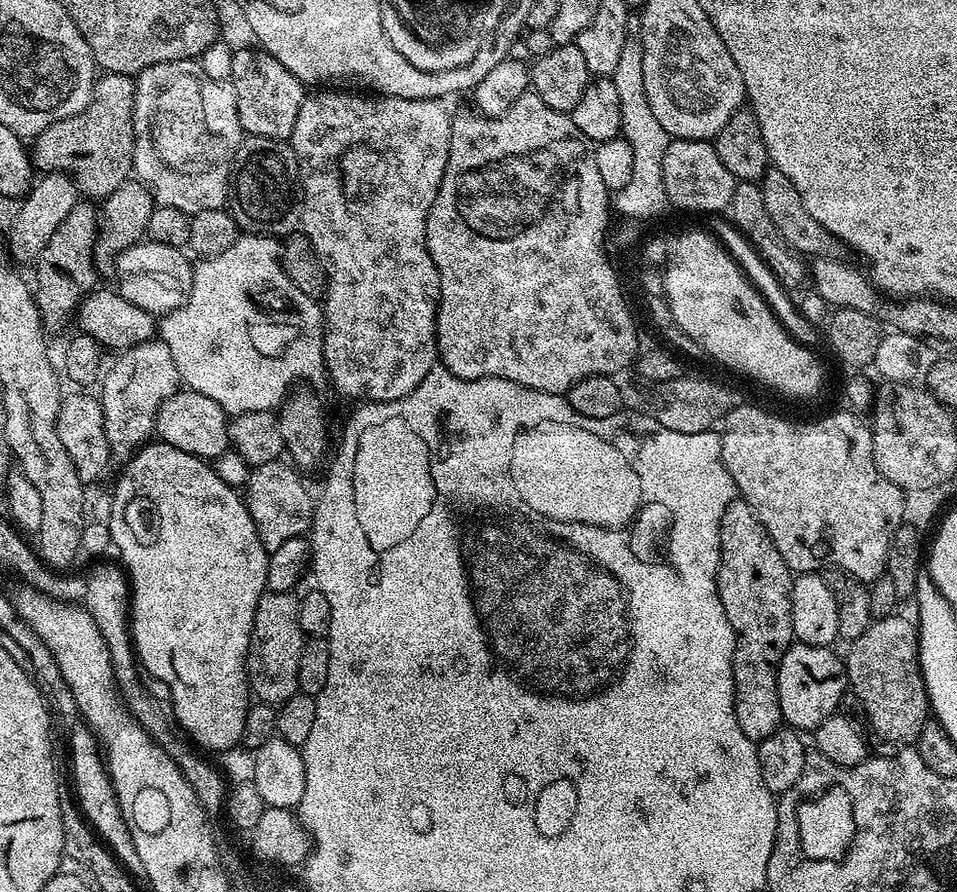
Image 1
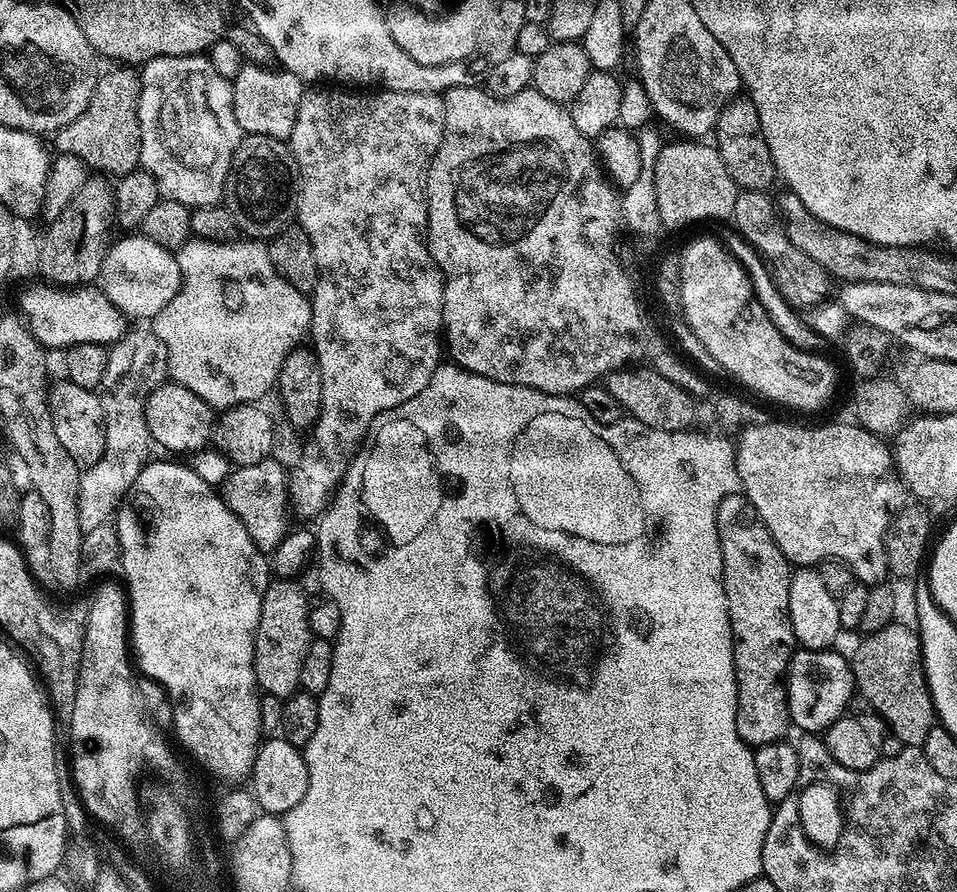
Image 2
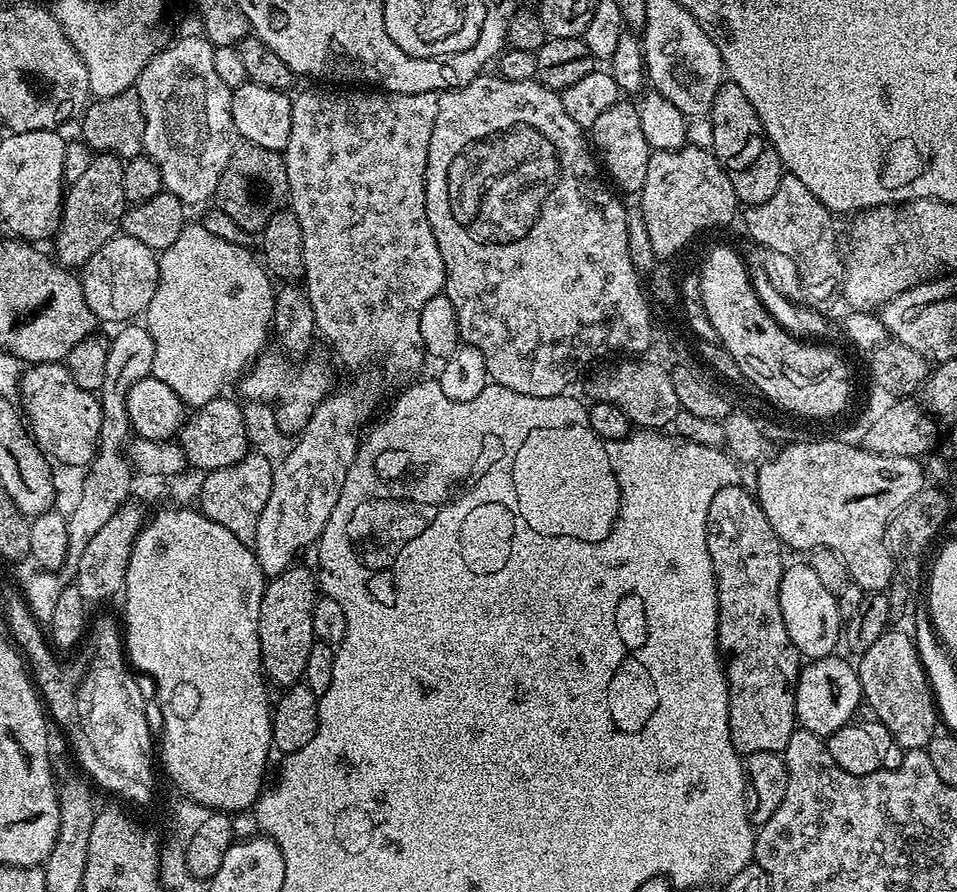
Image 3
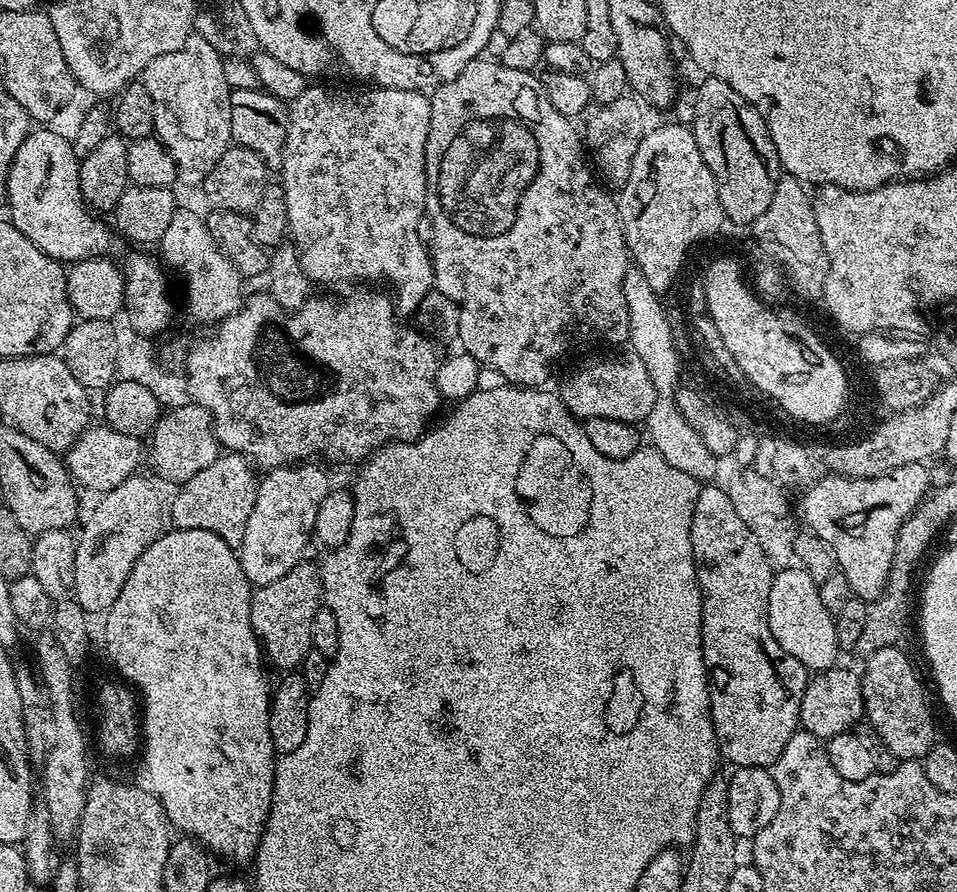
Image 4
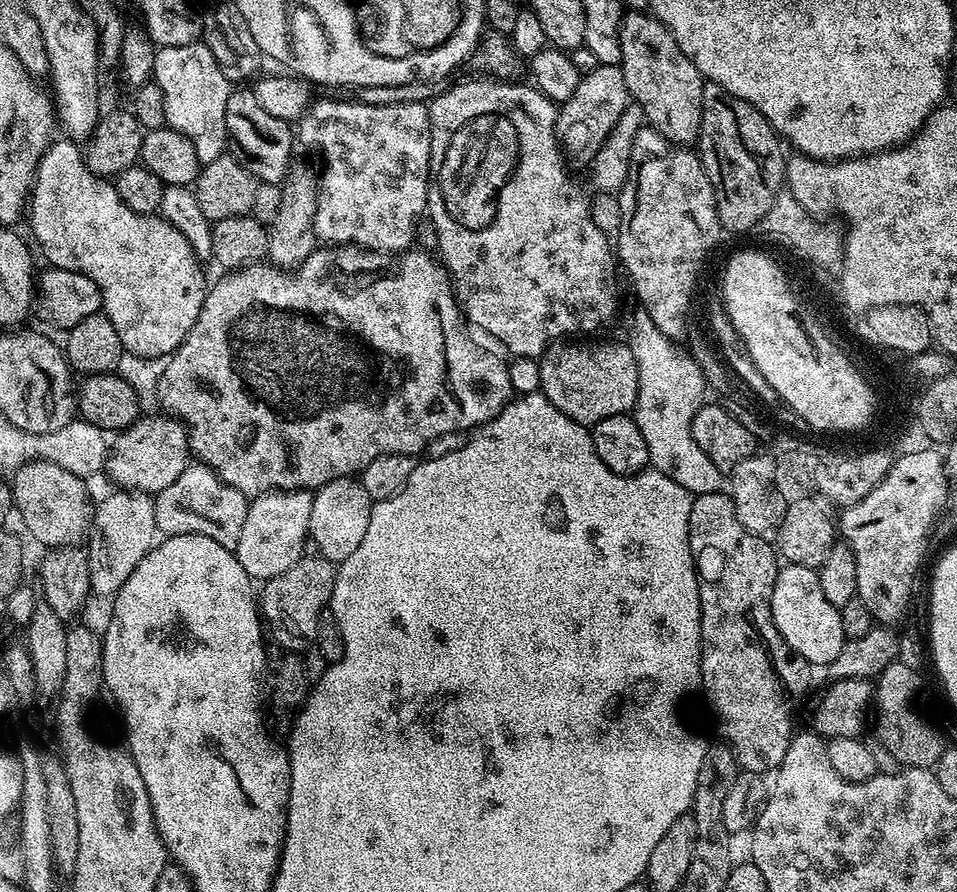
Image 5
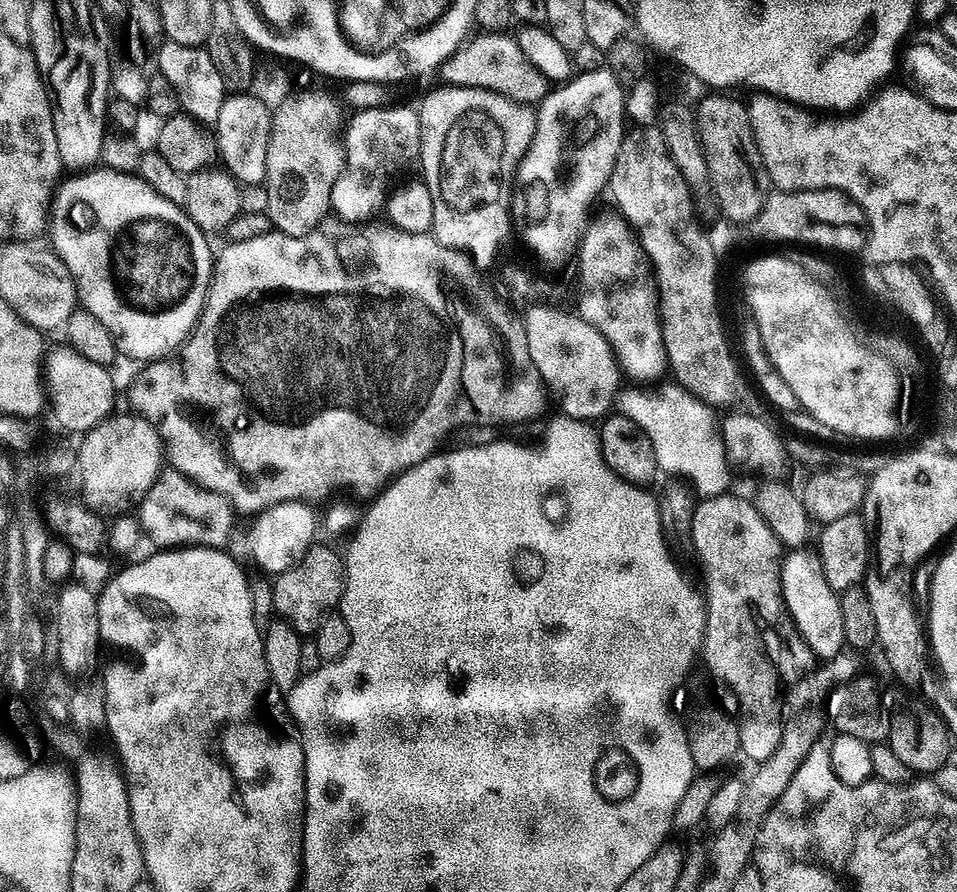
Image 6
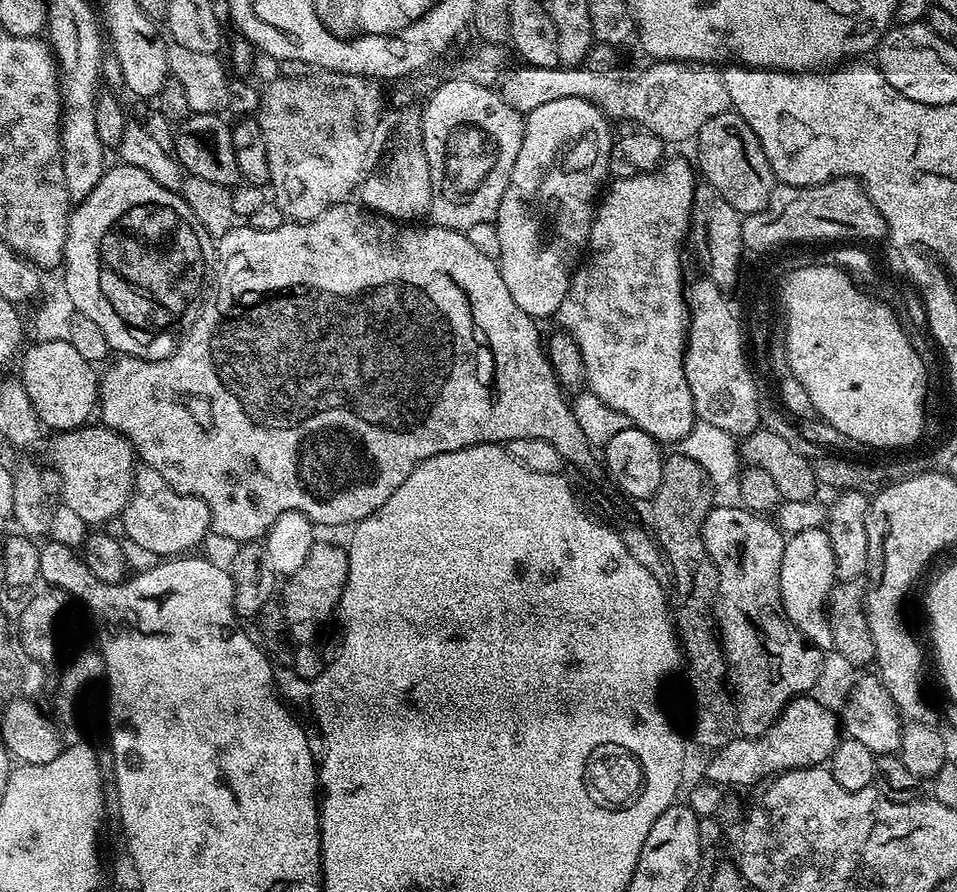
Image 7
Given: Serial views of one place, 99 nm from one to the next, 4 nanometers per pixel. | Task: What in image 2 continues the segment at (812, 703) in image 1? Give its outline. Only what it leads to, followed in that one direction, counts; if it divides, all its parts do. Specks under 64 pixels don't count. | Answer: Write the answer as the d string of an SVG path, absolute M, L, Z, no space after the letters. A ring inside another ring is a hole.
M805 648L792 653L792 660L788 663L788 675L786 677L788 689L788 719L796 724L804 734L820 734L829 728L832 723L840 719L849 711L848 703L854 697L854 681L852 679L852 666L847 659L844 660L836 653L836 650L817 650Z

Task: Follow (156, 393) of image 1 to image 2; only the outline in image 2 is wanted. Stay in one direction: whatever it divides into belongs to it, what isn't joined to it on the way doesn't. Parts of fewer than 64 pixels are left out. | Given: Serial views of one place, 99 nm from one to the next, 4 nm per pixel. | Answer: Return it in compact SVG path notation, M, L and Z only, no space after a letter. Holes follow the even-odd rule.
M140 326L137 332L125 331L124 335L107 349L106 370L98 387L102 402L102 418L106 446L98 462L87 465L80 473L80 489L76 503L76 521L83 533L95 527L107 525L115 517L124 496L134 486L138 474L149 463L148 447L154 441L146 426L146 402L148 395L158 385L169 379L166 346L155 332ZM145 328L145 329L144 329Z

